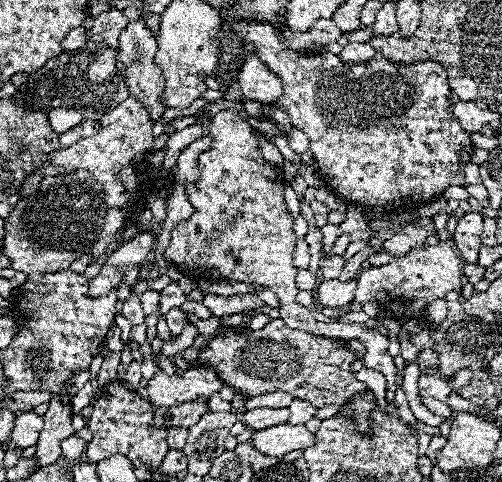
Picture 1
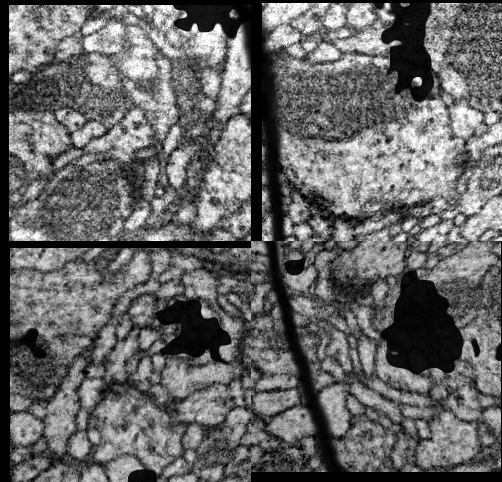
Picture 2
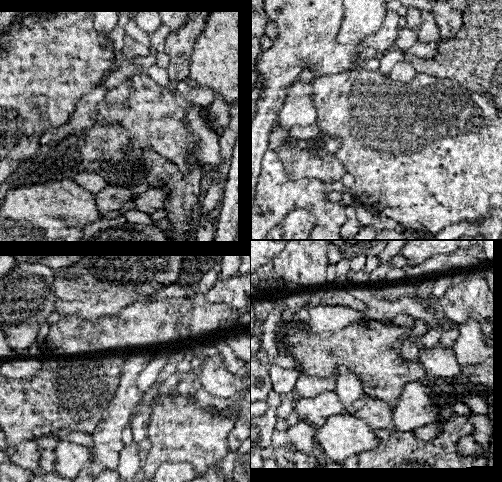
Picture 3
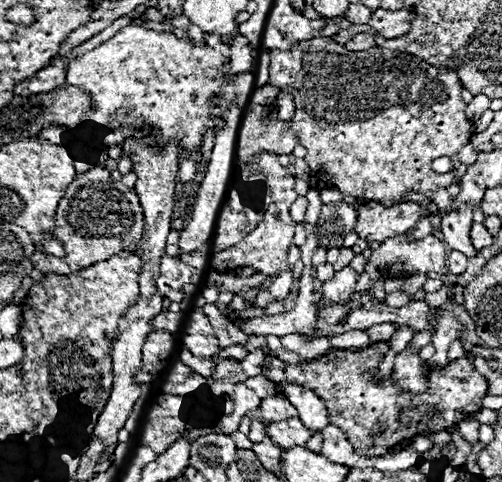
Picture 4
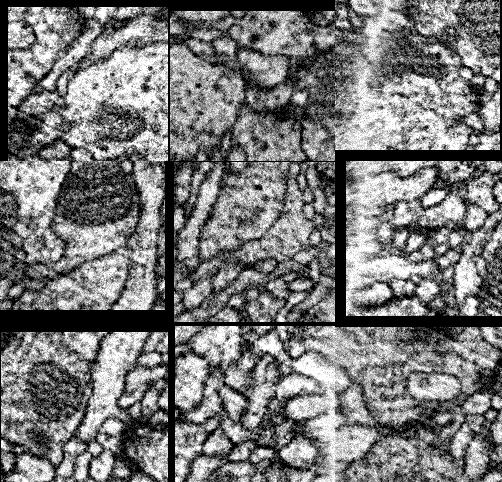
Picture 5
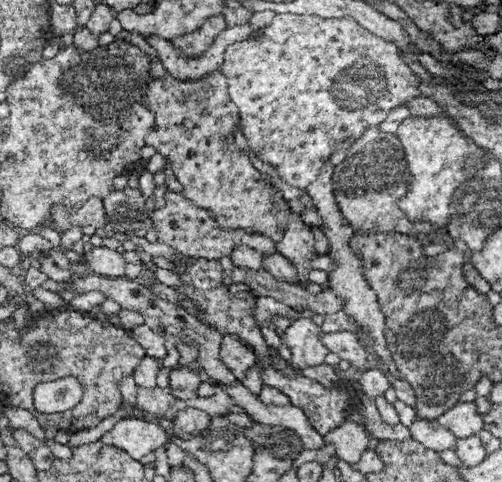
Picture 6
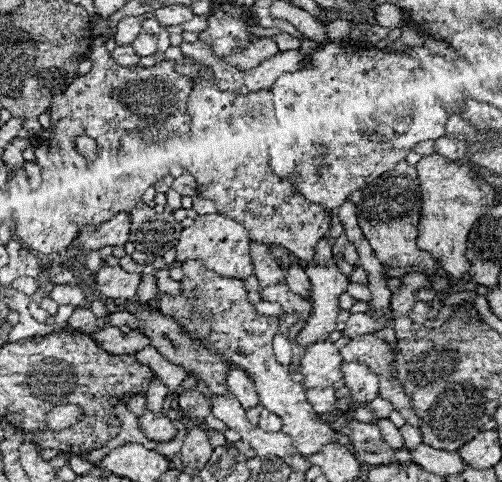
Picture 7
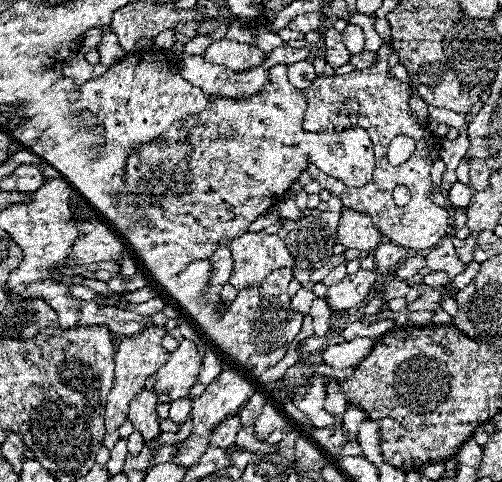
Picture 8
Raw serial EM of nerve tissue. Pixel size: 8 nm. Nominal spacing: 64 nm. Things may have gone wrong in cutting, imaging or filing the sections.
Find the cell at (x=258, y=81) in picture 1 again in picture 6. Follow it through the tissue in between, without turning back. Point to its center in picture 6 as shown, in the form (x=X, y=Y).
(x=192, y=44)

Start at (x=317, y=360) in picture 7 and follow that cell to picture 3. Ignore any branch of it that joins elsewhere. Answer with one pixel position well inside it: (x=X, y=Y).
(x=215, y=378)

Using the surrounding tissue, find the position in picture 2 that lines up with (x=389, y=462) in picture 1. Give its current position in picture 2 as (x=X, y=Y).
(x=360, y=454)

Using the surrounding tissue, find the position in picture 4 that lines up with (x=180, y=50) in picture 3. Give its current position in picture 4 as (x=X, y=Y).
(x=173, y=0)

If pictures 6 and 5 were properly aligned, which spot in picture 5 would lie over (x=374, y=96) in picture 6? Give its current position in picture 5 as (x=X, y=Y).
(x=100, y=135)

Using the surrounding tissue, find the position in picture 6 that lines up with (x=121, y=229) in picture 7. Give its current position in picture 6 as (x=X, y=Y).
(x=97, y=211)

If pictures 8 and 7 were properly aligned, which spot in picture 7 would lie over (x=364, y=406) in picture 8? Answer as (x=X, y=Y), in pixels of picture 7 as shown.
(x=107, y=395)

